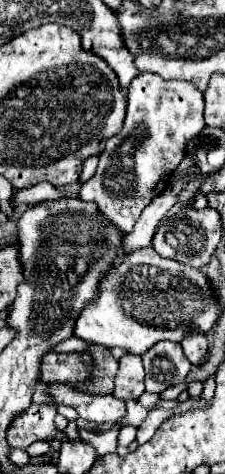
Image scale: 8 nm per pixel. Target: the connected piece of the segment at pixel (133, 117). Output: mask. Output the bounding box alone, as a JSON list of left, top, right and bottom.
[79,73,203,233]

